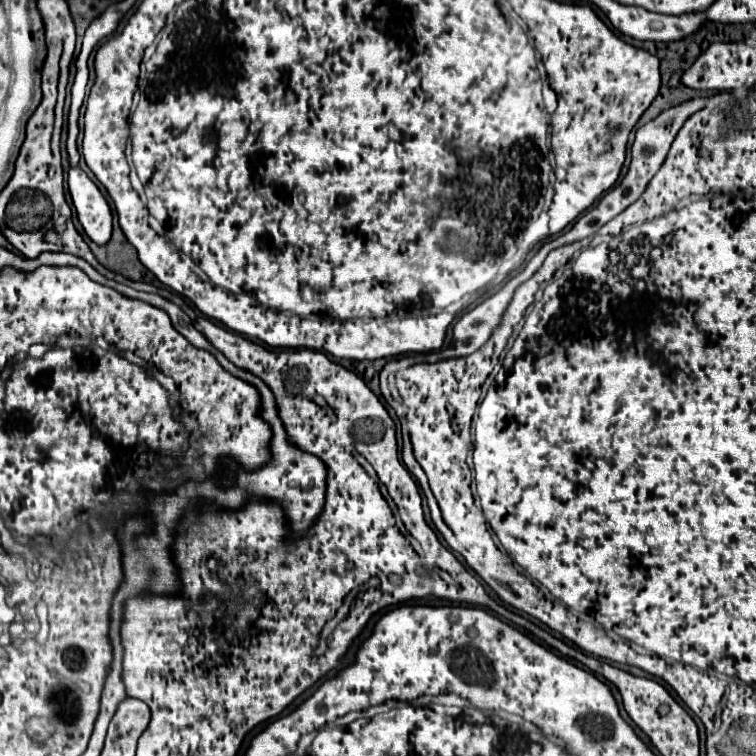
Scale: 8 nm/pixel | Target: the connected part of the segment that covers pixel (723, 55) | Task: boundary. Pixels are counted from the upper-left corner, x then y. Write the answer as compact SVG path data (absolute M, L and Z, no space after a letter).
M717 42L711 44L697 60L695 64L683 72L681 84L693 90L735 90L741 88L747 78L753 74L753 64L751 58L755 54L755 48L745 44L745 42Z

